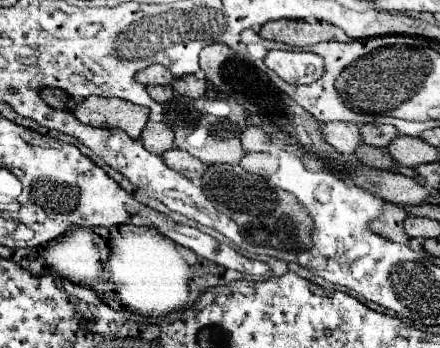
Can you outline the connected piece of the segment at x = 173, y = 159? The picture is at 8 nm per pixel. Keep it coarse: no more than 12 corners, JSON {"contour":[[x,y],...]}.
{"contour":[[179,150],[165,152],[171,170],[189,180],[201,178],[207,170],[201,160]]}

